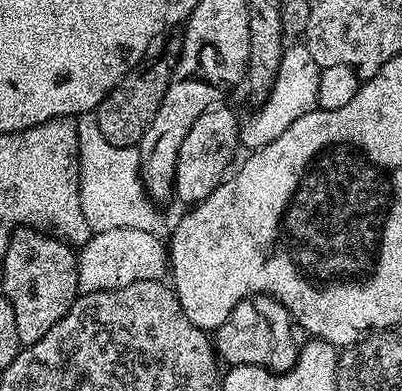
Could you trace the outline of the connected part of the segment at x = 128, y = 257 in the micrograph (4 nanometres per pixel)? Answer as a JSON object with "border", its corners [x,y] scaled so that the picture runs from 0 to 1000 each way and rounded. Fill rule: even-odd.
{"border":[[[286,583],[231,596],[226,611],[201,621],[192,642],[197,726],[204,752],[308,737],[358,716],[400,721],[418,701],[418,629],[386,601],[386,591],[341,583]]]}

